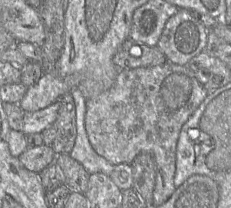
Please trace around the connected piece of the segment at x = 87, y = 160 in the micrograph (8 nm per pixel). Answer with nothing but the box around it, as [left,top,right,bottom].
[69,87,114,175]

